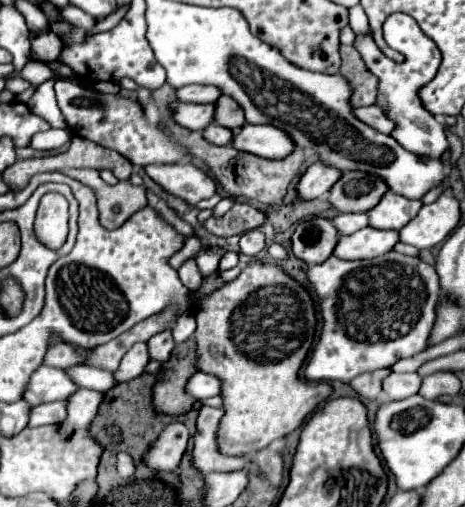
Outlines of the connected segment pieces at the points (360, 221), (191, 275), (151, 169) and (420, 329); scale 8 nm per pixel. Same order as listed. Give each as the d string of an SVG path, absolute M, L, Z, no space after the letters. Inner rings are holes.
M340 213L332 223L340 235L352 235L368 225L368 213Z
M196 259L186 261L186 263L178 269L178 275L180 275L182 285L188 287L190 291L192 291L192 289L198 289L200 283L202 283L202 273L200 273L200 269L198 269L198 265L196 265Z
M192 163L148 165L146 173L168 193L186 199L190 205L196 205L198 201L208 199L216 193L216 181L204 169Z
M390 251L388 255L380 255L374 259L364 259L364 261L344 261L338 257L330 257L328 261L310 267L308 279L320 299L324 329L304 369L306 379L350 383L356 375L364 371L392 367L398 359L412 357L426 349L426 339L436 319L434 305L438 301L440 287L438 287L436 269L424 263L422 259L406 257L396 251Z

